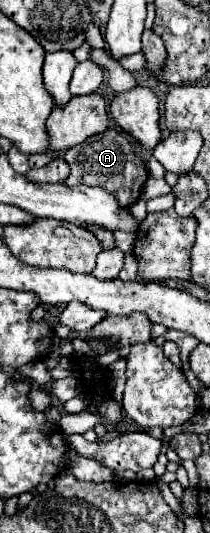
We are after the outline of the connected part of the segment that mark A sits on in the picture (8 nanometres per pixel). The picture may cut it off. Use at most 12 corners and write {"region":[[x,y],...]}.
{"region":[[114,128],[68,148],[68,186],[104,188],[124,208],[142,196],[146,164]]}

